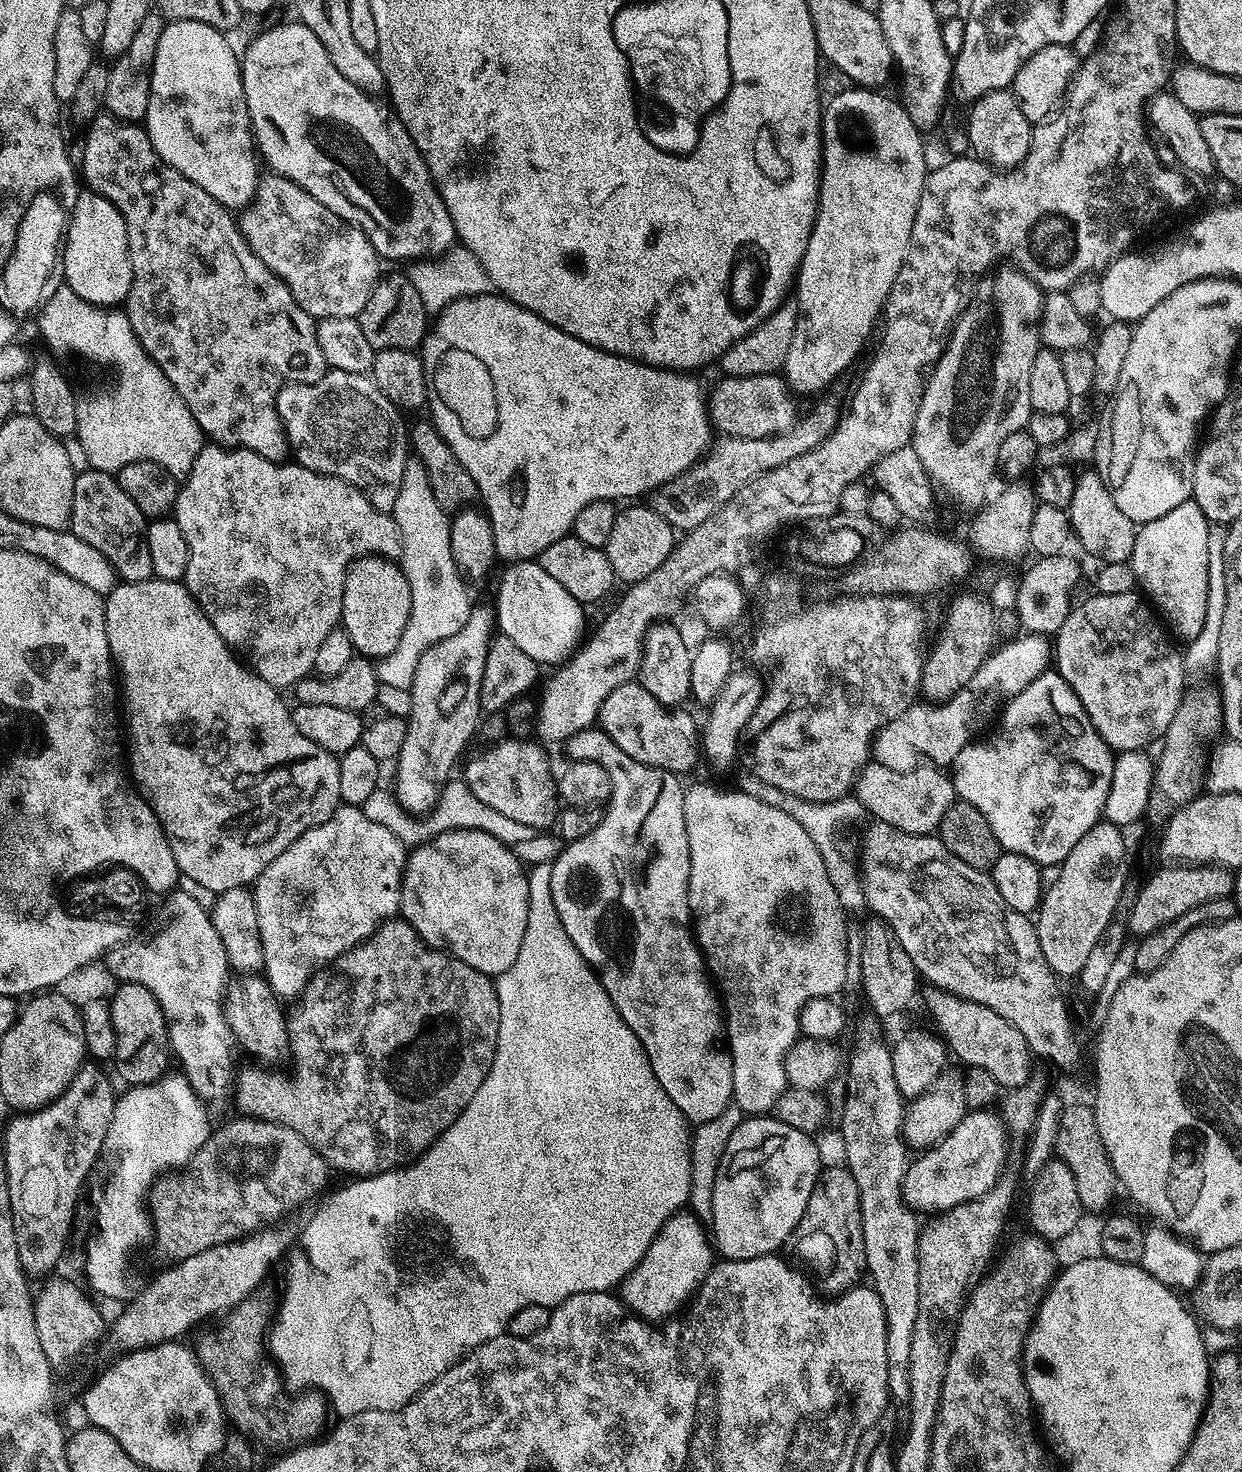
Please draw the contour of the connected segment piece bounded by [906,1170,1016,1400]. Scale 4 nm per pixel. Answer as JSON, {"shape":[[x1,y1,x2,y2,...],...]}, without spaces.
{"shape":[[1008,1170,982,1198,959,1204,951,1212,937,1215,938,1234,919,1237,917,1318,912,1328,912,1340,908,1343,906,1365,910,1372,909,1380,920,1380,920,1384,924,1384,924,1392,920,1392,920,1396,928,1396,928,1400,932,1400,932,1396,940,1396,940,1387,952,1353,954,1325,969,1295,972,1275,979,1264,987,1262,1015,1196,1016,1176]]}

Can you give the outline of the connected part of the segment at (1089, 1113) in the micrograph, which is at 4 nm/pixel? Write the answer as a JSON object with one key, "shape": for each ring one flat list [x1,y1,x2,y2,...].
{"shape":[[1065,1103,1058,1121,1055,1155,1074,1174,1074,1187,1078,1190,1078,1202,1085,1213,1100,1212,1118,1193,1118,1181,1114,1168,1102,1146,1102,1138,1098,1134,1096,1113,1087,1103]]}

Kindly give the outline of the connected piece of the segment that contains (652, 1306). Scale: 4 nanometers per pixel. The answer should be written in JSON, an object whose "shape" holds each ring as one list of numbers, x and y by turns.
{"shape":[[681,1210,675,1216,665,1222,660,1228,660,1232,650,1242,641,1260,632,1267,631,1272,623,1277,619,1285,618,1292,625,1304,635,1315,644,1317,649,1322,664,1322,675,1317,680,1307,687,1305,693,1299,694,1293,703,1284,714,1267,714,1244,709,1233,688,1213,688,1210]]}

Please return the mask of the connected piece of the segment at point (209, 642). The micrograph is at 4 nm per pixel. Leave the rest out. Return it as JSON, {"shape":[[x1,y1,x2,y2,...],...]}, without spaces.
{"shape":[[159,578,143,580,137,584,117,583,106,597,104,613,108,622,110,650,122,677,122,700,123,703,124,700,128,703,126,720,127,723,128,720,132,723,130,768,144,799,164,826,177,869,181,873,190,872,194,876,200,876,205,886,213,888,213,893,216,894,223,892,226,886,243,885,247,876,259,877,301,834,316,824,321,824,336,811,341,799,338,786,333,780,340,769,339,759,322,746,310,742,310,738,298,734,298,726,294,726,291,711,287,707,284,709,284,700,280,697,283,695,232,653,233,645,216,629,210,617,188,593,183,583]]}

